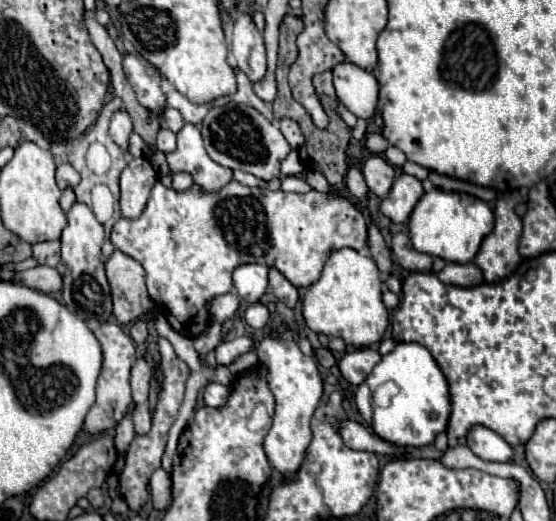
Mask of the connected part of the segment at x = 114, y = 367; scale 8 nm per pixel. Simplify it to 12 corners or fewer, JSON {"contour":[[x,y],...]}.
{"contour":[[102,324],[102,370],[84,430],[104,434],[128,410],[134,342]]}

